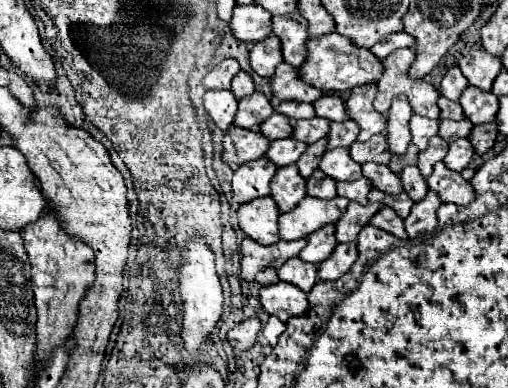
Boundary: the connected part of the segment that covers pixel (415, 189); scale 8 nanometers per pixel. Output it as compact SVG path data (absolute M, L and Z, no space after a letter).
M409 165L401 171L401 181L403 181L403 189L407 191L407 195L413 201L421 201L429 191L427 179L419 173L419 167L415 167L415 165Z

